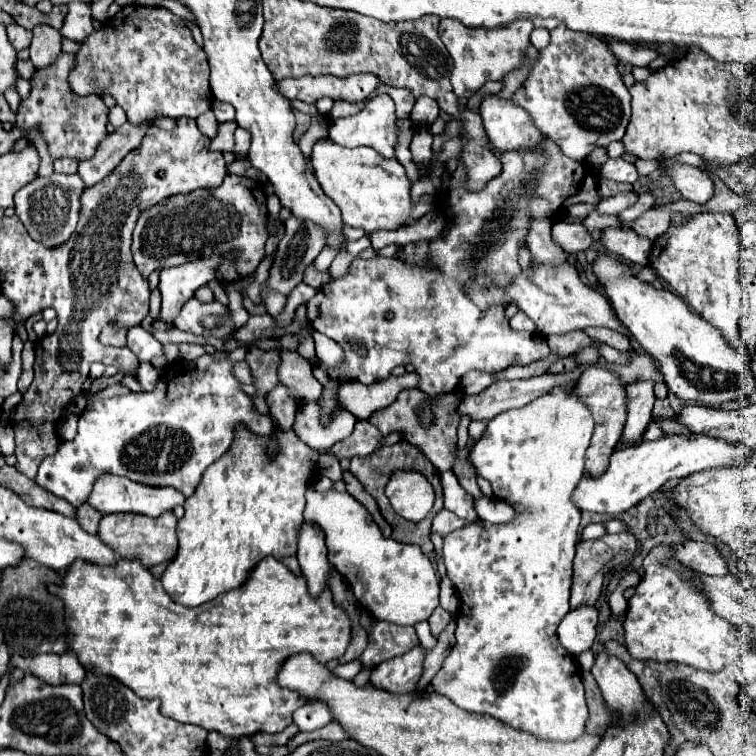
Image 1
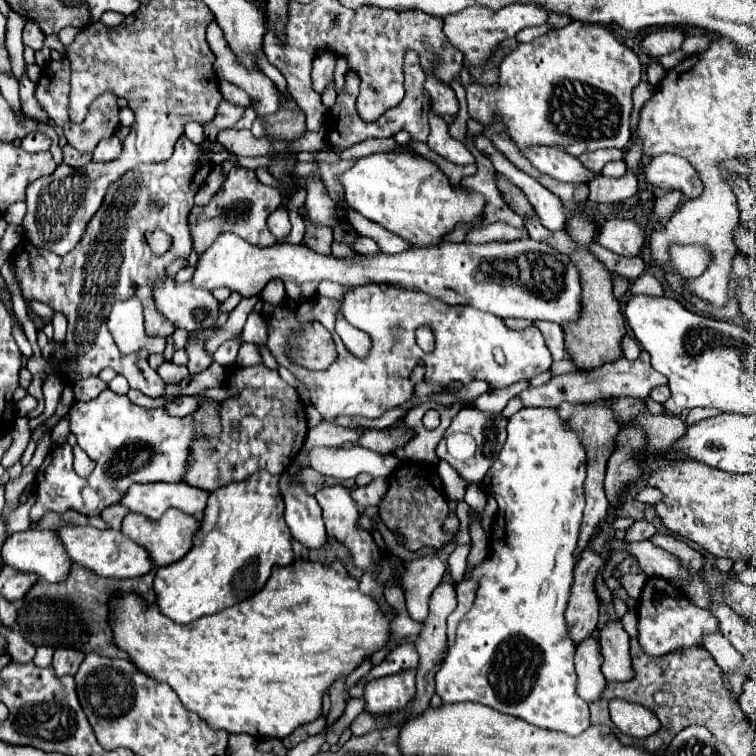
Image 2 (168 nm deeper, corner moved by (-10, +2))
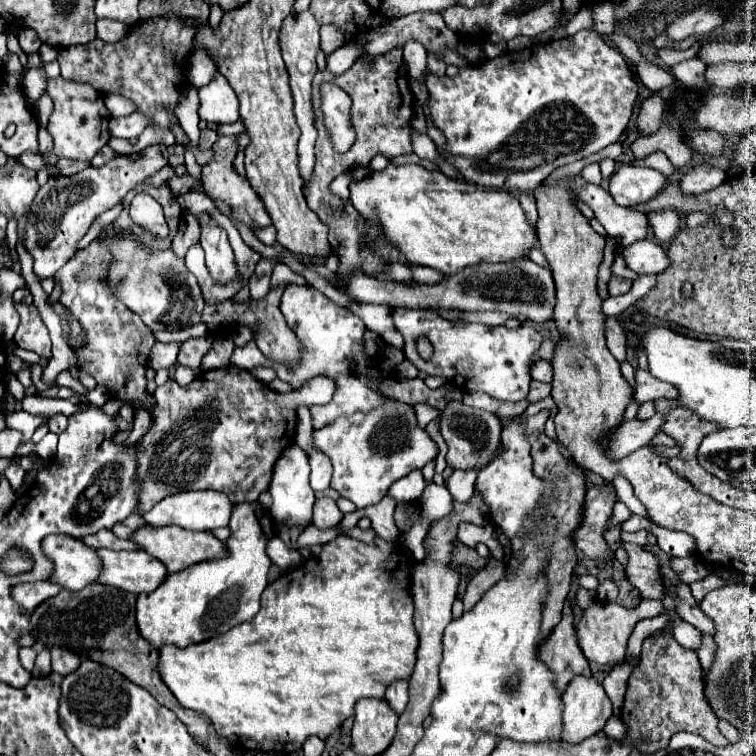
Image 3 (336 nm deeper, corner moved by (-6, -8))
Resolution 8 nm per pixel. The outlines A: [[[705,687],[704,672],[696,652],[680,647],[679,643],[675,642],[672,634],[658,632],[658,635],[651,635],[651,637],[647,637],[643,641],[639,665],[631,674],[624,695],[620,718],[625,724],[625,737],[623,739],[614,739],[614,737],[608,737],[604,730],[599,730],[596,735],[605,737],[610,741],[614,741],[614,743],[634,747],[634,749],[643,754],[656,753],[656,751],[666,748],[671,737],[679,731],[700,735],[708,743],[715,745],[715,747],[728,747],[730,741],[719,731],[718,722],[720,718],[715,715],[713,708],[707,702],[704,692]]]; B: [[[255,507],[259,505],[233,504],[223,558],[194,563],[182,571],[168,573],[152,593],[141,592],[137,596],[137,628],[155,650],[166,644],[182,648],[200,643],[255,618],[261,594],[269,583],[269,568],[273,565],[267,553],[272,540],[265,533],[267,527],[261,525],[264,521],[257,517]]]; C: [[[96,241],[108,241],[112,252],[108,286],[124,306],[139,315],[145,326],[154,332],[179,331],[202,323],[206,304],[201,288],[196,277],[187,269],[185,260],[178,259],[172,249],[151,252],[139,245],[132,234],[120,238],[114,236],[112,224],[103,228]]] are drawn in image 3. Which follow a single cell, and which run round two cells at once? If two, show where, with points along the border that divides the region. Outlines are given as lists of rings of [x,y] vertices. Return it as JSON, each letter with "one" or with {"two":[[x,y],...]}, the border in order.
{"A":"one","B":"one","C":"one"}

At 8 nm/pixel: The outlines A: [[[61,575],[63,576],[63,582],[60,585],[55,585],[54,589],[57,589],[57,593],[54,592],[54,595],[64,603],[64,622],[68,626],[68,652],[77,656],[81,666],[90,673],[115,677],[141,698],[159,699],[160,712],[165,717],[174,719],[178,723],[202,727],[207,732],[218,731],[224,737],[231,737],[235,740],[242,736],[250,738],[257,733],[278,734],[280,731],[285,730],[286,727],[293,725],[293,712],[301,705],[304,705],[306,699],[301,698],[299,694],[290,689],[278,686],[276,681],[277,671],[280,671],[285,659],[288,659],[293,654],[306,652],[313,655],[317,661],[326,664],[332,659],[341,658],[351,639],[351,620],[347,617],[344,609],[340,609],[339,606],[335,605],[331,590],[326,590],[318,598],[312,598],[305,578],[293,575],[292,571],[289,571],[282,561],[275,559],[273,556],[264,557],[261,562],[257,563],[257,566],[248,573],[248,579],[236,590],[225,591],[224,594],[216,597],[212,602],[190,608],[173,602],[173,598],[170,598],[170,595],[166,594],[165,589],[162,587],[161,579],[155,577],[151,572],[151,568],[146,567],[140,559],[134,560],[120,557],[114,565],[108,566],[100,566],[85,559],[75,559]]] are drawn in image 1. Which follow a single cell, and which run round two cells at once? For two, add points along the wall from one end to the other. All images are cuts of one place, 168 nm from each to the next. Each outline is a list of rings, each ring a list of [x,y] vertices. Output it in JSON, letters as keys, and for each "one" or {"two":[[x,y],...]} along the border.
{"A":"one"}

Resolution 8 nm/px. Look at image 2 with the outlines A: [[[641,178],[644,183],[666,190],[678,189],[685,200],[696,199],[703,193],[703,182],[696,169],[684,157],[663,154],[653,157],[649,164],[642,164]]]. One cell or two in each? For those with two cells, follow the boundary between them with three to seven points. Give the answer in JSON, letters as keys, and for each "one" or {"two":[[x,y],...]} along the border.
{"A":"one"}

